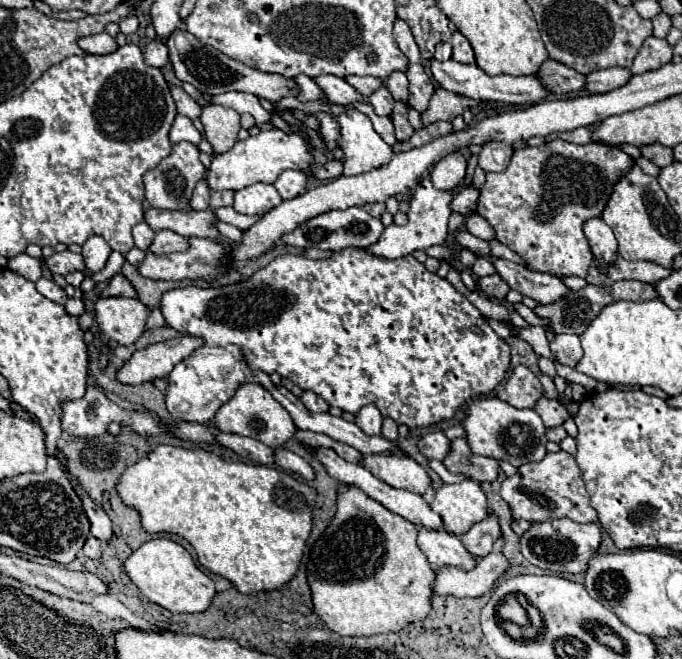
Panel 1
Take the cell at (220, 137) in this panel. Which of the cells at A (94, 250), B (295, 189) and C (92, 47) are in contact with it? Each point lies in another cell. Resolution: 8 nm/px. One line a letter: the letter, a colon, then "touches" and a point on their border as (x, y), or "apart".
A: apart
B: apart
C: apart

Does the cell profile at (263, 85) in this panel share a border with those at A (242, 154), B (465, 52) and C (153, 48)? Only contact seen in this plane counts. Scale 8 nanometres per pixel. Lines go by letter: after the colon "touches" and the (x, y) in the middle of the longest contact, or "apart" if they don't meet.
A: apart
B: apart
C: touches (167, 50)

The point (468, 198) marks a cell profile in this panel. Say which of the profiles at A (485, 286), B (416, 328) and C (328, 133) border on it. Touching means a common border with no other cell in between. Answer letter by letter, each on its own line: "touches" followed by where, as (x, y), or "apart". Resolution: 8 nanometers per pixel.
A: apart
B: apart
C: apart

